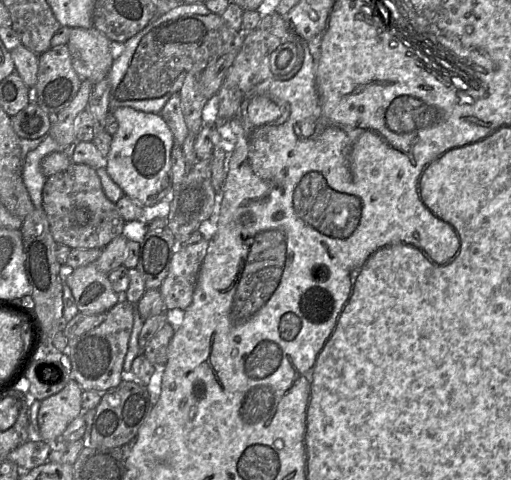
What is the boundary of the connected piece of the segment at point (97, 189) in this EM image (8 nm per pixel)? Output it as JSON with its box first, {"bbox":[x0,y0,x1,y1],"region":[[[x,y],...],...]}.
{"bbox":[42,163,125,249],"region":[[[72,163],[66,170],[46,179],[42,191],[42,209],[47,215],[53,239],[58,245],[66,245],[71,249],[103,249],[114,238],[122,235],[125,224],[116,205],[105,196],[96,170],[80,164]]]}

